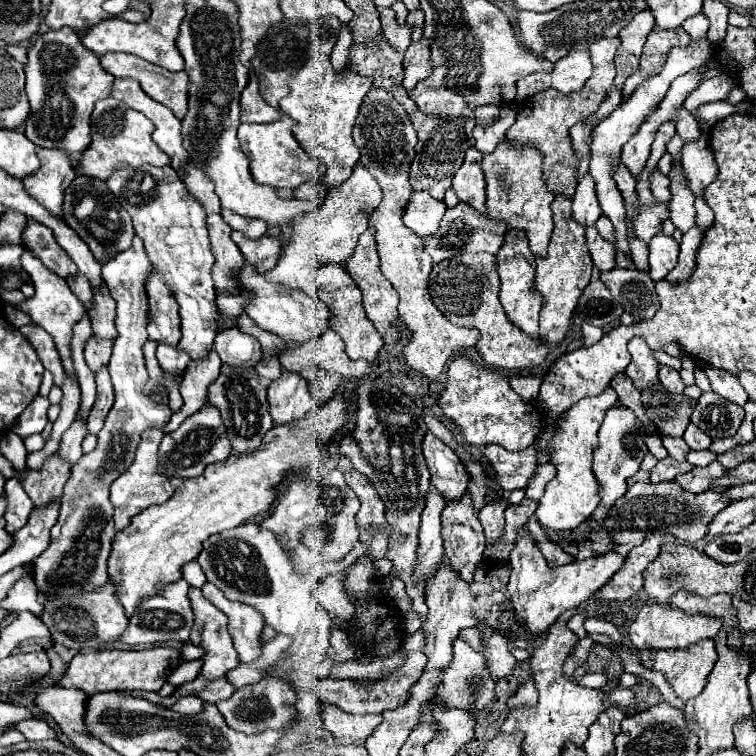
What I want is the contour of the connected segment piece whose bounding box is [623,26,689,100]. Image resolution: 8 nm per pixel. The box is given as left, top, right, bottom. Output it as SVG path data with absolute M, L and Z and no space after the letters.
M655 26L645 42L637 72L633 72L633 76L629 76L623 86L623 100L627 100L633 94L637 84L641 84L645 78L649 78L661 70L661 66L673 46L687 46L687 44L689 44L689 34L683 28L665 30L665 28Z

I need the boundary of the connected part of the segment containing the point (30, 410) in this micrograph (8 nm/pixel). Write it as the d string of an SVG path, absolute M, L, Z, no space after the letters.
M37 394L33 398L33 402L25 408L25 412L17 418L17 424L15 424L15 432L21 436L21 438L27 438L35 432L41 432L47 424L47 408L49 408L49 400L41 394Z

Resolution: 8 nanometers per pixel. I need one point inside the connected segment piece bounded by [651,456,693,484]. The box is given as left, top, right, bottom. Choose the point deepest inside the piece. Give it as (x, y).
(666, 470)

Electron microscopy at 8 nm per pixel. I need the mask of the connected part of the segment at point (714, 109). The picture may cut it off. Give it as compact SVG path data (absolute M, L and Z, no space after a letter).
M709 102L709 104L703 104L699 110L699 118L701 118L701 124L705 126L713 126L717 124L719 120L723 120L725 116L731 116L737 112L737 108L729 102Z

